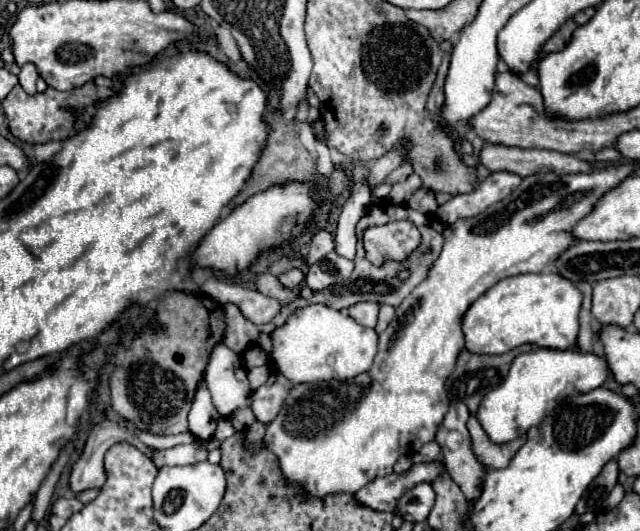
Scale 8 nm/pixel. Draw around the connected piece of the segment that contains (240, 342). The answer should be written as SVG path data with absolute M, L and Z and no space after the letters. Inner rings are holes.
M298 296L294 302L284 304L282 310L280 310L280 314L278 314L272 322L262 324L262 326L256 326L256 324L252 324L250 320L246 320L246 318L242 316L242 312L240 312L236 306L232 306L232 304L224 304L226 332L224 332L224 340L222 340L222 342L224 342L230 350L242 354L244 348L248 348L250 344L256 342L258 332L266 332L266 334L270 334L274 328L278 328L280 324L284 324L284 320L288 318L288 314L290 314L294 308L300 308L300 306L304 306L304 304L306 304L306 300Z

